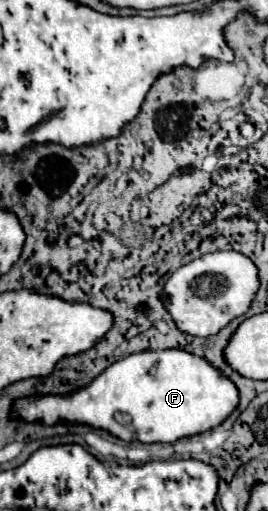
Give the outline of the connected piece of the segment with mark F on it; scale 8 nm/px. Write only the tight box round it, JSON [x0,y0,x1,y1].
[16,349,240,443]

